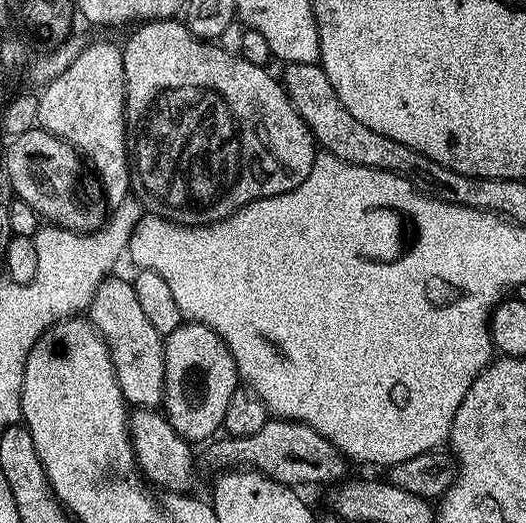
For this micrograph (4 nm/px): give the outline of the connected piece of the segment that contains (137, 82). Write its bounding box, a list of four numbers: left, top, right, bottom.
[123,18,315,224]

